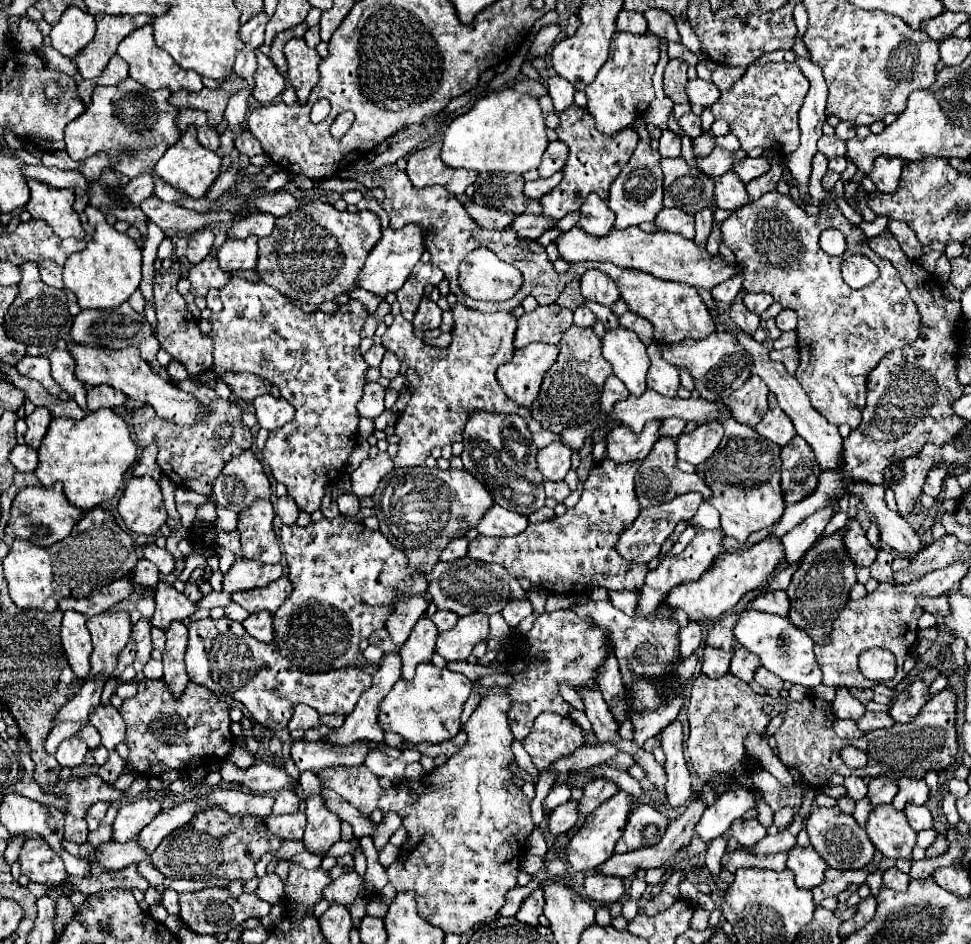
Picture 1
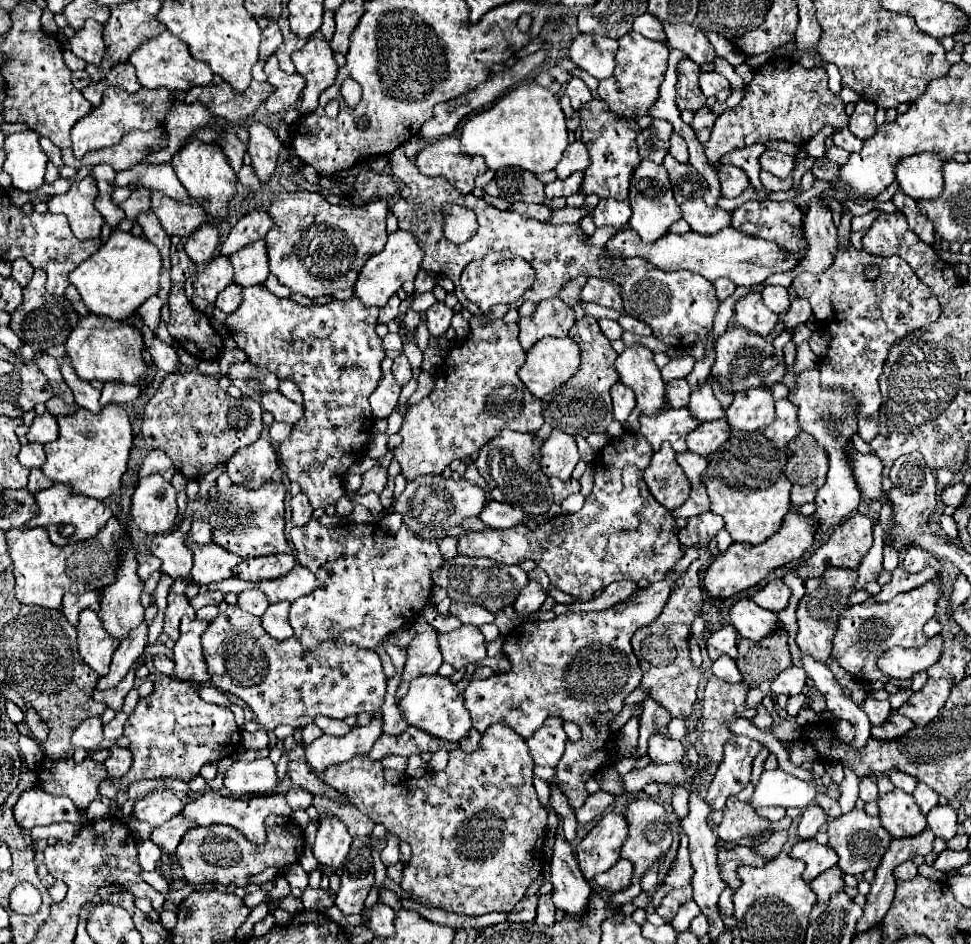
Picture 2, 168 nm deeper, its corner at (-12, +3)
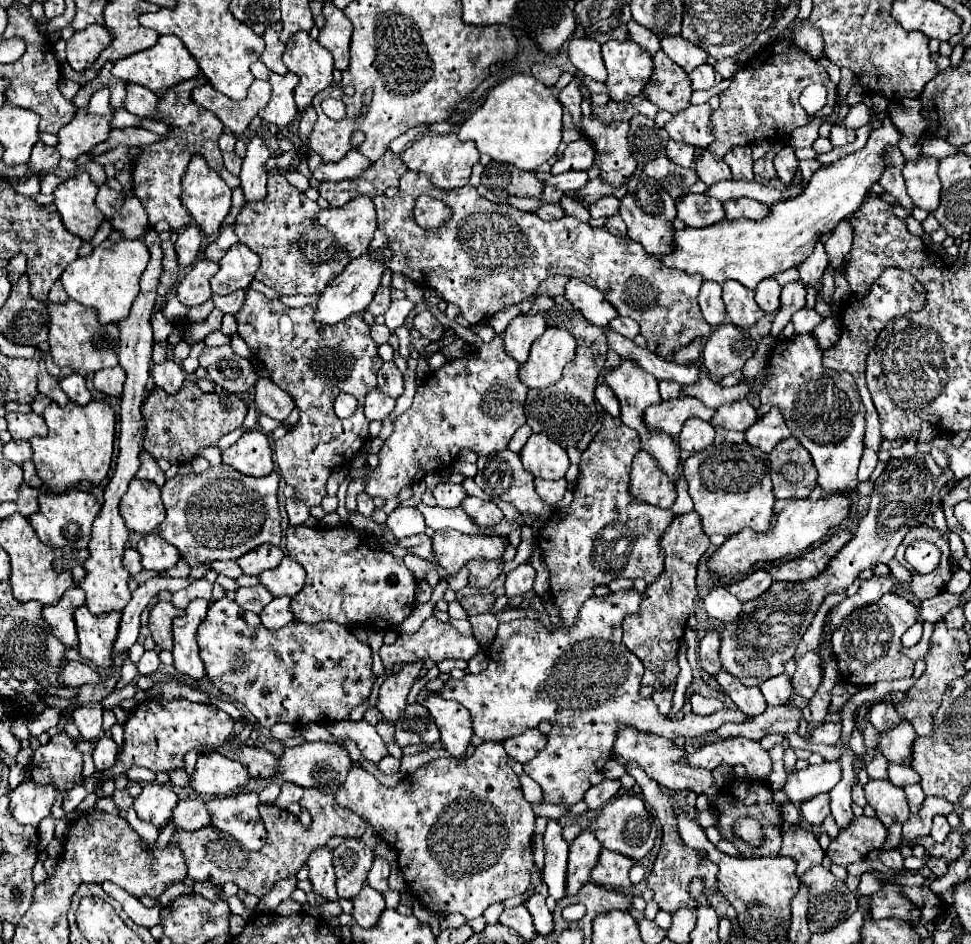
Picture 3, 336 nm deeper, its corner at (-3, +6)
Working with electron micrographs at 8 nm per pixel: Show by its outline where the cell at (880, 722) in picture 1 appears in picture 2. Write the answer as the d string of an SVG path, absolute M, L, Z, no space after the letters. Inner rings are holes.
M892 712L892 722L888 726L872 726L872 738L876 740L896 740L908 734L908 730L914 728L914 722L910 718L900 716L898 712Z

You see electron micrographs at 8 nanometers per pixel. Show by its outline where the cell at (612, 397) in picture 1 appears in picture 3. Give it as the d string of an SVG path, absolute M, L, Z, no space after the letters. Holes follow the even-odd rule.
M601 383L597 385L597 391L595 391L595 399L599 401L599 405L613 417L619 417L621 415L621 407L619 407L619 401L615 397L615 393L609 389L607 383Z

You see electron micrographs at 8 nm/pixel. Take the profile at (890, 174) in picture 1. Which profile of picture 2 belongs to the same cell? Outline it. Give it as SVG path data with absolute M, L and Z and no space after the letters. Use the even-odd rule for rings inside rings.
M914 154L896 166L896 180L908 196L916 200L934 200L944 190L942 164L944 160L936 154Z

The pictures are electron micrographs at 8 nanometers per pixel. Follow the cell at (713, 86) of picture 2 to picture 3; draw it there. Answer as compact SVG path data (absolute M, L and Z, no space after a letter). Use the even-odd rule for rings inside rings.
M699 65L691 71L691 87L697 91L697 89L711 89L715 87L717 83L723 81L723 77L711 67L711 65Z

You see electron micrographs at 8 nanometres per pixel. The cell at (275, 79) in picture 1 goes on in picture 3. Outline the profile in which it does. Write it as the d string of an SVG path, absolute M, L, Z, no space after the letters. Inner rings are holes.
M255 61L251 65L251 73L255 79L269 79L273 85L271 99L269 99L267 107L263 107L259 111L259 117L277 127L285 127L287 123L291 123L297 115L297 107L293 101L293 89L297 87L297 81L299 81L297 75L295 73L277 75L277 73L269 71L263 61Z

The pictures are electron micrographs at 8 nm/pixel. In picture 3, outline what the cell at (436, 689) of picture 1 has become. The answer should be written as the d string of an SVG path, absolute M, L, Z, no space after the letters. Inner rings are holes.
M427 691L421 705L429 711L431 719L435 721L445 751L449 751L453 757L461 757L473 737L469 711L457 701L443 699L435 691Z

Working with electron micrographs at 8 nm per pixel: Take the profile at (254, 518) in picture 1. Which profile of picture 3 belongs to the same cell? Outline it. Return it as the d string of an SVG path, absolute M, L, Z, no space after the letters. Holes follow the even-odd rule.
M225 463L201 475L175 475L161 487L167 517L157 533L175 545L191 567L215 559L239 559L263 543L279 545L281 517L277 507L277 483L279 475L275 471L267 477L249 477Z

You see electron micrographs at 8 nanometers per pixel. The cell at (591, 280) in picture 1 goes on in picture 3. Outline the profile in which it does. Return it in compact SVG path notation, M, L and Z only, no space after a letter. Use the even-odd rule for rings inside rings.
M569 279L567 287L565 287L565 297L593 325L605 327L611 319L617 317L615 307L605 299L605 295L599 289L591 287L579 279Z

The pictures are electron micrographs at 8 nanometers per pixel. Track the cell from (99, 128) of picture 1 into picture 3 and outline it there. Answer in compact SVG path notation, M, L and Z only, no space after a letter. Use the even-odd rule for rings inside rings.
M101 87L93 93L89 107L79 109L71 123L61 127L57 149L65 159L77 159L83 153L89 153L95 145L103 143L111 131L111 119L115 109L109 103L107 87Z

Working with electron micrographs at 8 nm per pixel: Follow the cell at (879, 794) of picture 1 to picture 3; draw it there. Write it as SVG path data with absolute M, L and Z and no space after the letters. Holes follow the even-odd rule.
M889 763L889 781L899 787L907 787L911 783L919 783L919 775L911 767L899 765L899 763Z

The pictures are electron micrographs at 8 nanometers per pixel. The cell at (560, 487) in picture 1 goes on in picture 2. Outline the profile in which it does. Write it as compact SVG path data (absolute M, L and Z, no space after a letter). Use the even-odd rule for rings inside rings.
M550 478L550 488L552 488L552 496L554 496L554 502L560 504L564 498L568 498L570 494L578 492L580 490L580 482L570 478L568 482L560 482L558 478Z

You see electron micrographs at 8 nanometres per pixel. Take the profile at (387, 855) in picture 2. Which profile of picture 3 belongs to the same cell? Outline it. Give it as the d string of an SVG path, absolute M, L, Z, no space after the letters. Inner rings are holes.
M375 857L373 867L369 871L369 879L367 879L369 885L373 889L377 889L379 893L383 893L383 891L389 889L387 887L387 877L389 877L389 863L387 863L387 859L385 857Z

